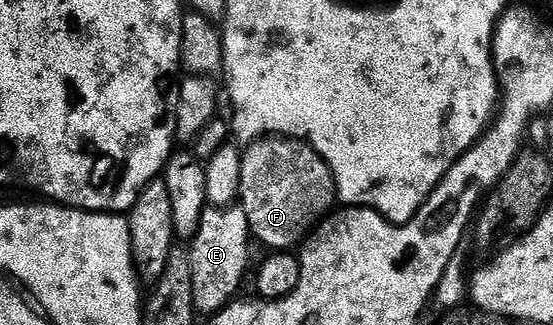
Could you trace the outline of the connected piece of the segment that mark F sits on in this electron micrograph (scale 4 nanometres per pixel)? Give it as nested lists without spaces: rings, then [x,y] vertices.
[[[278,135],[260,137],[259,140],[250,142],[242,150],[242,155],[239,201],[245,215],[249,215],[252,238],[268,245],[266,248],[271,251],[291,251],[302,246],[315,226],[337,205],[333,171],[328,167],[327,161],[307,142],[298,141],[296,137]]]

